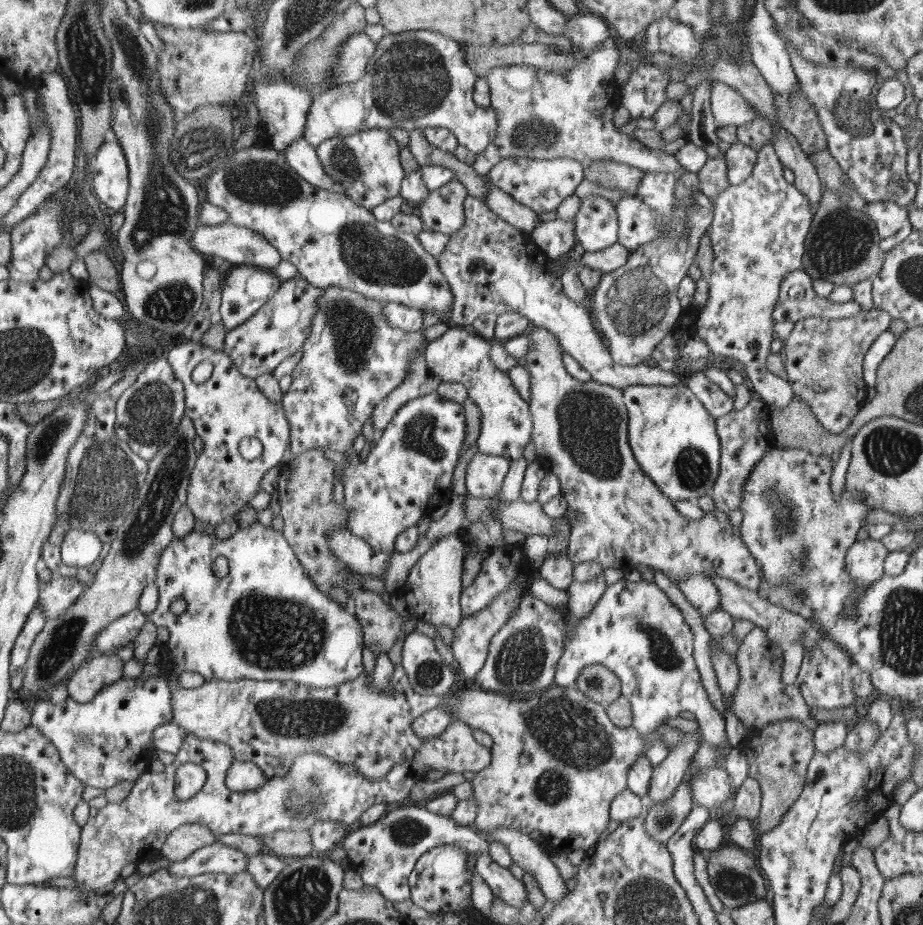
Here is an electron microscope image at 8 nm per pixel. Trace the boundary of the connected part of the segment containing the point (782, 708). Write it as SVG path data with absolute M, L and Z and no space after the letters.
M758 626L750 630L739 645L736 663L740 683L734 689L734 695L723 699L725 708L732 708L732 714L748 728L761 728L778 719L798 719L816 730L820 723L811 717L810 706L803 699L797 684L782 681L784 647Z

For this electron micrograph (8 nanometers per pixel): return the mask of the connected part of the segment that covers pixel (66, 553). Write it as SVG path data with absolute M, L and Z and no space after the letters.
M68 530L68 538L64 538L64 546L62 546L63 563L68 566L94 564L102 552L101 541L94 532Z

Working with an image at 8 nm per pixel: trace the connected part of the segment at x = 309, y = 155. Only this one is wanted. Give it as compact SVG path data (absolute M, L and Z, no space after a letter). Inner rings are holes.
M305 138L292 142L282 152L287 156L287 162L291 164L292 169L297 171L304 179L307 179L309 183L312 183L312 186L340 194L346 192L342 183L334 181L324 171L324 167L317 158L317 147L308 144Z

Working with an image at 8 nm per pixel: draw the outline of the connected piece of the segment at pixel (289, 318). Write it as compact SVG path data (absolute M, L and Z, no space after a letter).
M302 276L283 281L278 290L261 306L254 316L232 328L225 334L224 350L231 356L232 363L248 378L256 379L273 373L292 354L300 353L304 341L310 335L312 318L318 310L316 300L328 292L312 286Z

